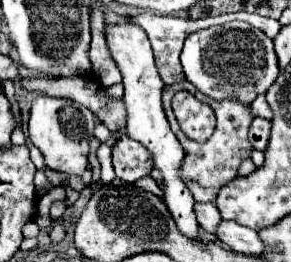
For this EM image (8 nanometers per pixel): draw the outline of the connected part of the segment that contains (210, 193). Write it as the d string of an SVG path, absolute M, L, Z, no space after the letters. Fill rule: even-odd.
M182 81L182 83L174 83L174 85L164 87L162 103L164 103L166 117L168 117L168 121L170 121L170 127L172 127L174 135L178 137L178 141L182 143L184 153L186 153L186 155L184 155L184 161L182 161L180 177L184 179L186 187L192 191L192 195L194 195L194 199L196 199L198 203L212 203L212 201L216 201L218 191L238 175L236 171L238 171L240 163L248 157L248 151L252 149L252 145L250 145L250 141L248 141L248 127L250 127L250 121L252 121L250 107L248 107L248 105L242 105L242 103L238 103L238 101L232 101L232 99L214 101L214 99L202 95L200 91L196 91L194 85L190 85L188 81ZM176 89L182 89L182 91L192 93L198 101L208 103L208 105L214 109L218 123L216 123L214 135L212 135L206 143L190 141L190 139L180 131L180 127L178 127L178 123L176 123L176 117L174 117L174 113L172 113L172 107L170 107L170 99L172 99L172 95L174 95Z

